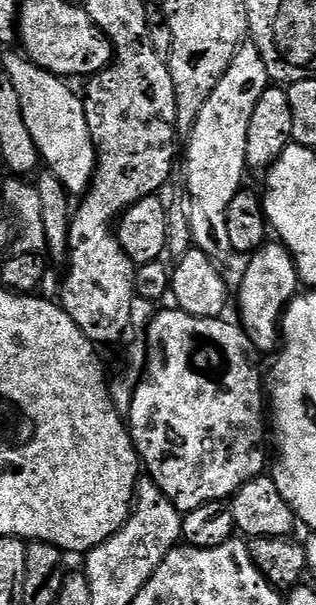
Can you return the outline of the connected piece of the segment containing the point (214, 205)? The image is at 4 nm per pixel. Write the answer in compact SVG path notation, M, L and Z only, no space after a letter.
M244 43L205 102L201 106L201 114L197 114L197 122L191 127L187 140L187 192L191 195L191 208L189 219L191 222L191 239L194 247L200 248L209 258L216 262L223 262L227 255L232 255L229 242L228 223L226 215L229 214L230 203L244 187L243 172L247 167L247 139L249 138L249 124L253 122L253 110L257 110L257 102L269 87L269 77L265 70L265 62L259 57L254 43Z

